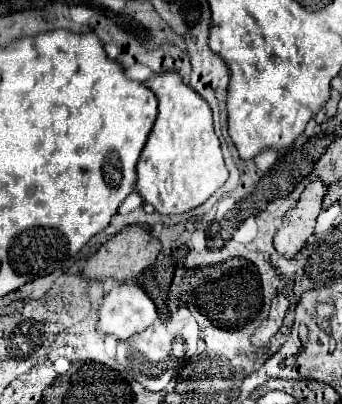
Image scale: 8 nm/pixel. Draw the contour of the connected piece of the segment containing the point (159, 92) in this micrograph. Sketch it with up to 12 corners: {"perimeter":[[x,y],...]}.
{"perimeter":[[178,73],[146,85],[158,119],[136,191],[186,213],[228,179],[212,111]]}

